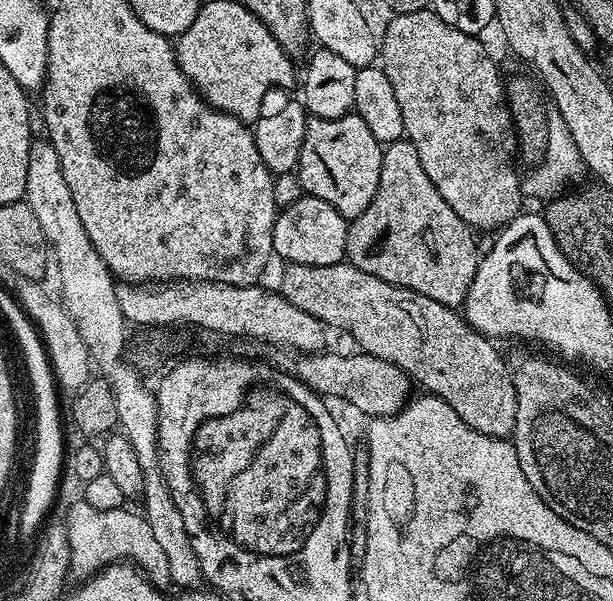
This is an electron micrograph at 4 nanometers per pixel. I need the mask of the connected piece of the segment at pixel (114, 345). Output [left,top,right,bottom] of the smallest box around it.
[24,139,129,368]

